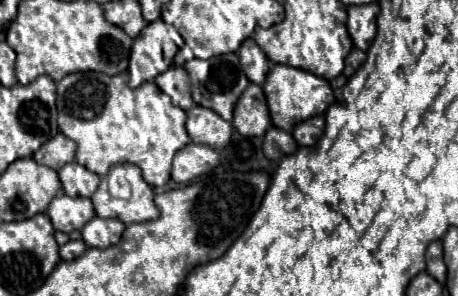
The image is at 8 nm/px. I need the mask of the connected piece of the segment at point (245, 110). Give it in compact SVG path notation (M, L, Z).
M254 83L246 87L244 95L240 95L240 103L236 103L232 125L244 137L262 137L268 131L270 117L262 87Z

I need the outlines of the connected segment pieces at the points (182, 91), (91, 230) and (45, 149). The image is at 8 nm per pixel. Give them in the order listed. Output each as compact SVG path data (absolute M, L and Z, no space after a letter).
M171 66L164 75L156 77L156 85L172 99L172 103L184 111L194 107L190 95L190 79L181 66Z
M94 217L92 221L88 221L82 227L82 239L86 243L86 247L96 247L96 249L108 249L112 245L116 245L122 237L124 231L124 223L118 219L102 219L102 217Z
M58 133L54 139L44 143L34 153L34 161L58 171L66 163L74 161L74 153L76 153L76 143L72 139L68 139L68 137L64 137L62 133Z

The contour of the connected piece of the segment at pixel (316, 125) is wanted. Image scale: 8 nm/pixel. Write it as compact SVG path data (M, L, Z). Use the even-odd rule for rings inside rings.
M312 117L304 123L298 123L292 131L294 139L298 145L302 147L310 147L312 143L316 143L316 139L320 139L320 135L324 135L324 117Z

